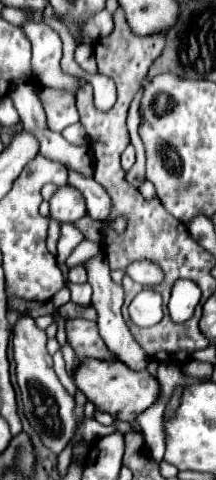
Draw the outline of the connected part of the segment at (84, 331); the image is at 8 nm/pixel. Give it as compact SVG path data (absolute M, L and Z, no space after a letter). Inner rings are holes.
M69 319L65 323L67 343L75 351L77 365L85 363L85 359L117 359L107 345L101 341L97 333L97 323L89 319Z

